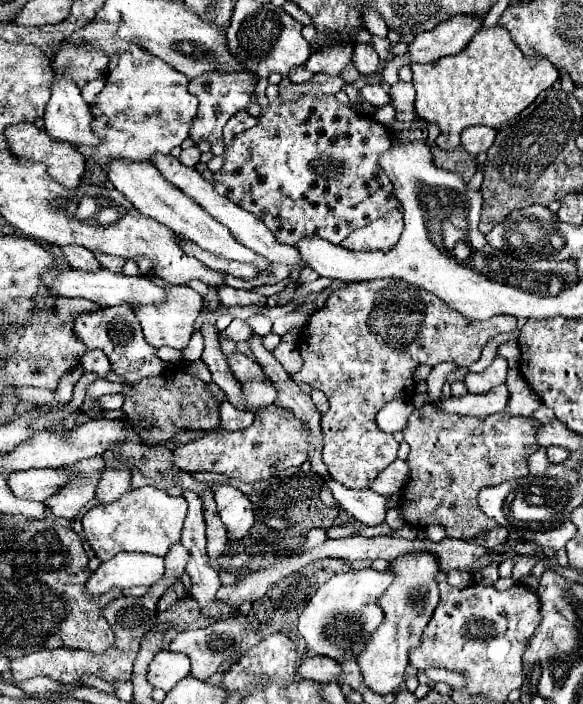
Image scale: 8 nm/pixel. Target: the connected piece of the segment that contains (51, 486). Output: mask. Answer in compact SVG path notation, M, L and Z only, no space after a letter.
M64 468L60 470L24 470L24 472L12 472L6 484L10 486L16 498L44 502L68 480L70 480L70 472Z

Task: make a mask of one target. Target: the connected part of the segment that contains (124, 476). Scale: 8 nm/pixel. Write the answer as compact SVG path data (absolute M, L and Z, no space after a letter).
M116 464L102 472L100 486L96 488L96 500L100 504L108 504L108 502L118 500L122 494L126 494L130 490L132 490L130 470L124 464Z

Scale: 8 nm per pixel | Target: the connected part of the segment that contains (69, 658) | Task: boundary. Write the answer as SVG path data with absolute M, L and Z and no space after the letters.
M174 544L170 554L164 558L166 562L166 572L164 576L152 584L148 588L148 592L144 596L122 596L122 598L116 598L114 602L110 602L104 610L102 610L102 616L110 622L112 626L112 632L116 634L116 642L110 650L106 650L104 654L90 654L86 650L64 650L64 648L58 648L58 650L38 650L38 652L32 652L24 658L16 658L12 660L12 676L16 682L22 682L22 680L28 680L28 678L34 678L34 676L50 676L50 678L56 678L60 682L78 682L82 676L96 676L96 678L102 678L106 682L126 682L130 680L130 674L132 674L132 664L134 664L134 658L138 654L138 648L140 648L140 640L144 636L146 630L150 630L154 624L156 624L156 604L160 600L160 596L176 582L180 580L180 576L184 574L184 566L188 562L188 550L182 546L182 544Z

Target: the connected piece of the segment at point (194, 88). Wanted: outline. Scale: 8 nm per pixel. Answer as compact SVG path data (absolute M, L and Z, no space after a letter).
M206 72L204 76L190 80L188 90L198 98L198 114L190 128L190 138L194 144L208 142L214 144L222 138L222 128L226 122L240 110L246 110L252 102L256 102L256 84L258 78L252 78L252 74L224 74L224 72Z

